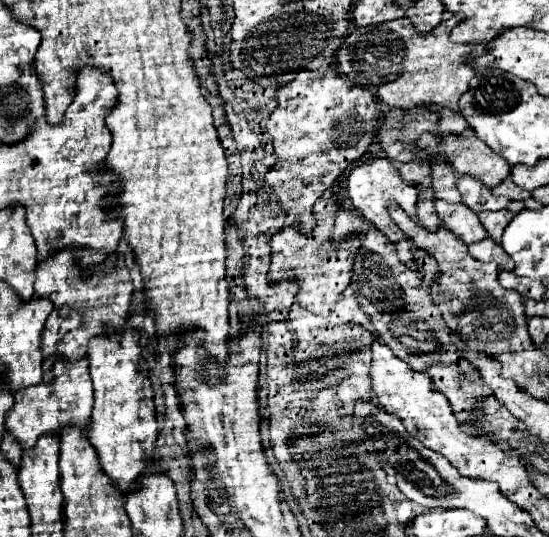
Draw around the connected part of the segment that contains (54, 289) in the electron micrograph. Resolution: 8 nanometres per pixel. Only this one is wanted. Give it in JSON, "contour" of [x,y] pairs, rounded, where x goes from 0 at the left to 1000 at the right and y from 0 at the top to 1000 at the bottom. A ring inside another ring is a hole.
{"contour":[[[111,466],[107,473],[100,473],[93,488],[75,488],[67,495],[64,547],[67,555],[93,559],[100,574],[82,600],[78,618],[89,622],[93,629],[75,629],[78,663],[104,659],[118,667],[126,678],[137,678],[158,663],[158,641],[169,626],[191,626],[195,615],[220,615],[231,607],[231,592],[235,592],[231,581],[235,581],[235,559],[242,547],[242,529],[235,510],[213,510],[224,499],[228,499],[224,477],[202,473],[184,495],[173,499],[173,507],[162,518],[144,518],[144,503],[129,495],[129,473],[122,473],[122,466]],[[148,562],[155,566],[149,564],[149,574],[140,574],[140,566]],[[144,618],[151,618],[151,629],[140,629]],[[97,626],[107,626],[107,629],[97,629]]]}

